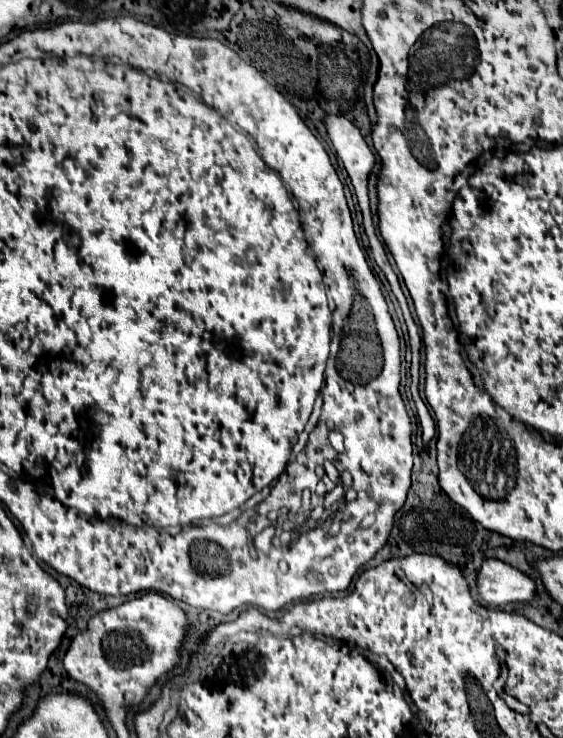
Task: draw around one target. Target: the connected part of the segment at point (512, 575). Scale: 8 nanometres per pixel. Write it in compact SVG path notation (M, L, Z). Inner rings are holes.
M488 558L478 570L478 594L490 606L530 602L534 598L534 592L534 582L502 560Z

